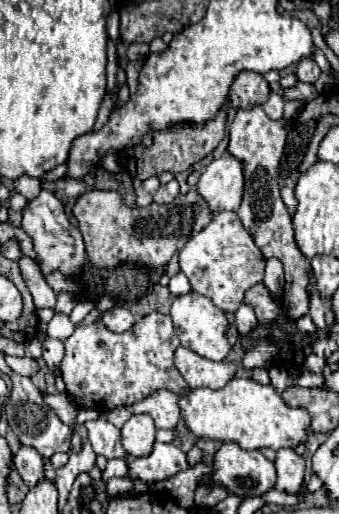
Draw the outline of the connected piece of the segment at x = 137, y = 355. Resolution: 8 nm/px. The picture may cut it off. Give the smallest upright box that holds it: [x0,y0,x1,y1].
[60,313,186,413]

